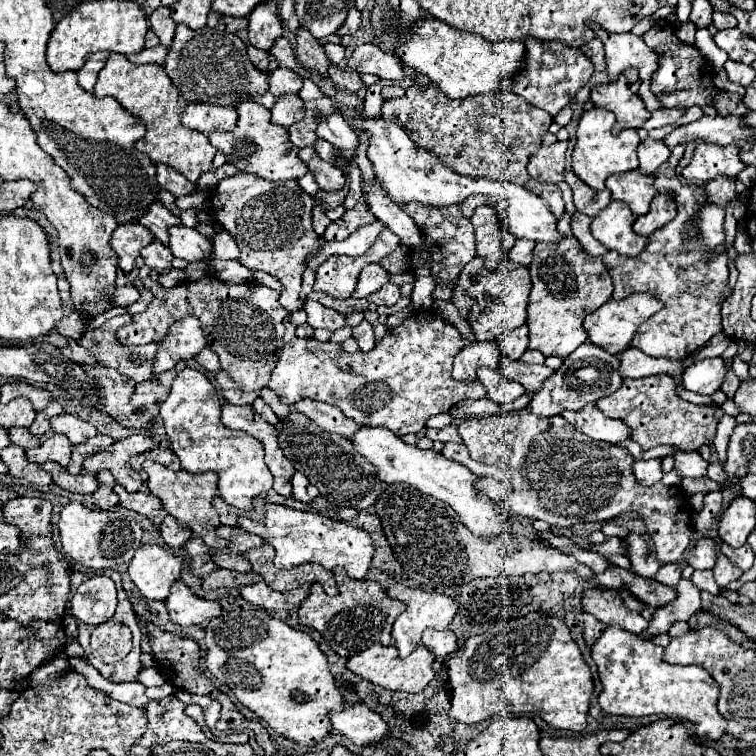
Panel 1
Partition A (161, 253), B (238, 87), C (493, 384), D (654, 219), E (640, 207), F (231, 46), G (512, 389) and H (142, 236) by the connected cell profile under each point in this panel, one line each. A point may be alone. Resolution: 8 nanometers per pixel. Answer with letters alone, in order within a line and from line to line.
A
B F
C G
D
E
H

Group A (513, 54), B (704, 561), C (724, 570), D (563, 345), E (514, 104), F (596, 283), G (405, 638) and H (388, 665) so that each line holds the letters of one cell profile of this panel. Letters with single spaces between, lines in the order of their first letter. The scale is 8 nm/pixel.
A
B
C
D F
E
G
H

